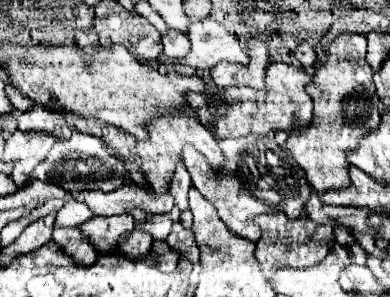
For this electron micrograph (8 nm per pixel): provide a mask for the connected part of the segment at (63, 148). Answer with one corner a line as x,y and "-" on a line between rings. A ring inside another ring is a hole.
72,132
72,138
68,142
56,142
54,148
50,150
46,162
36,168
36,176
44,182
56,184
60,188
74,186
76,190
84,188
100,188
100,196
106,194
108,188
108,178
120,178
120,184
130,184
132,180
128,178
128,172
124,168
124,162
120,156
112,154
112,150
104,144
104,140
82,134
82,132
-
102,172
112,172
112,174
102,174

